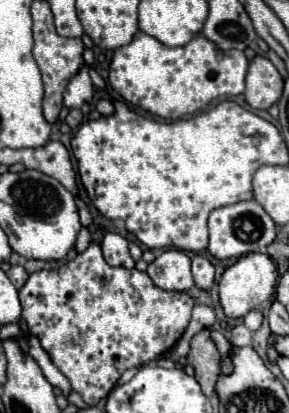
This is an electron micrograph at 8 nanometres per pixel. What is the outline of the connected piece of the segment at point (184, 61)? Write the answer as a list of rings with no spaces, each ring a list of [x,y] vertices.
[[[137,32],[133,40],[113,52],[109,64],[109,84],[133,106],[159,118],[177,120],[203,110],[221,96],[237,96],[245,90],[247,58],[241,50],[219,50],[203,34],[195,34],[189,44],[167,48],[153,36]]]

